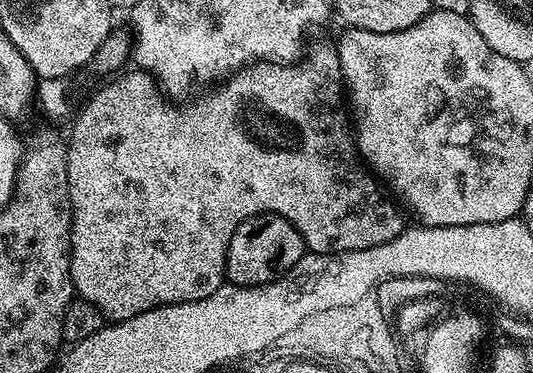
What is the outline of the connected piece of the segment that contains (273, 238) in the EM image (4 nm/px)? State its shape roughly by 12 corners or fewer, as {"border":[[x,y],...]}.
{"border":[[262,211],[229,241],[226,282],[260,287],[304,253],[286,214]]}

